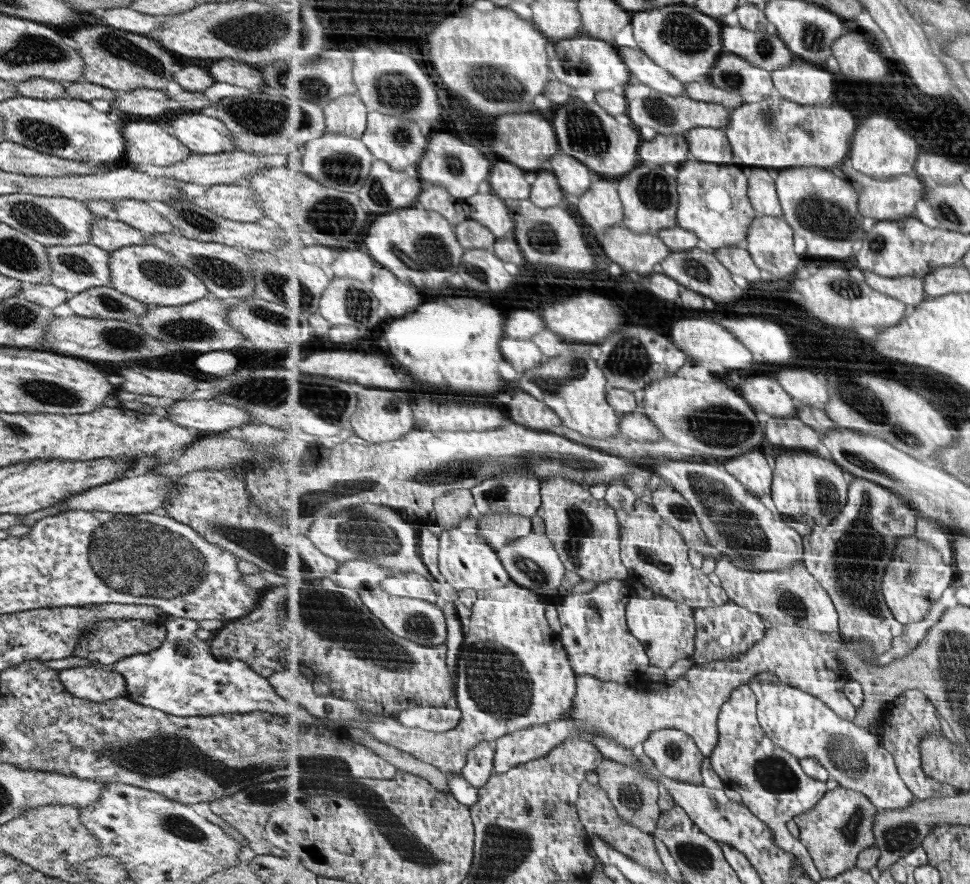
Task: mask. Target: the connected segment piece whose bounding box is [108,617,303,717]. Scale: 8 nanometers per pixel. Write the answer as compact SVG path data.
M167 617L165 640L151 652L137 653L132 658L122 658L108 665L122 676L125 697L134 704L155 708L172 716L241 715L247 712L285 714L303 710L303 706L285 704L265 678L236 658L217 659L209 644L196 637L198 621Z

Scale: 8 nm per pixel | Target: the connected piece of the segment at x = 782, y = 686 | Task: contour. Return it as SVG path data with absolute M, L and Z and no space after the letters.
M786 681L749 682L757 695L758 719L769 738L791 755L801 759L817 759L828 769L830 776L841 786L864 792L877 808L897 810L909 808L917 795L904 782L893 753L884 747L882 737L844 720L820 697L793 687Z

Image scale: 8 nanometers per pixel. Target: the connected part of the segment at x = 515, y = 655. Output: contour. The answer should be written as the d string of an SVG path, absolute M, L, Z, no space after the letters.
M515 581L501 588L479 591L472 607L469 632L465 635L465 643L459 654L459 668L455 678L458 708L463 711L460 723L447 732L425 731L422 728L411 728L401 724L395 717L385 718L383 715L368 714L370 722L364 721L363 712L355 702L343 702L335 696L323 698L323 718L343 720L355 727L366 730L381 742L396 746L399 750L409 752L418 759L437 765L447 776L459 773L469 760L469 750L484 740L493 742L512 732L523 730L538 724L547 724L559 719L566 719L573 712L575 695L577 694L578 674L573 670L569 655L563 645L559 633L553 631L546 617L547 607L544 600L532 590Z

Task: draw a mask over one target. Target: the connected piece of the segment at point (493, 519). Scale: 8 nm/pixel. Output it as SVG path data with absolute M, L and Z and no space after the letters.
M494 512L478 518L477 534L496 550L529 536L533 532L531 517L512 512Z

